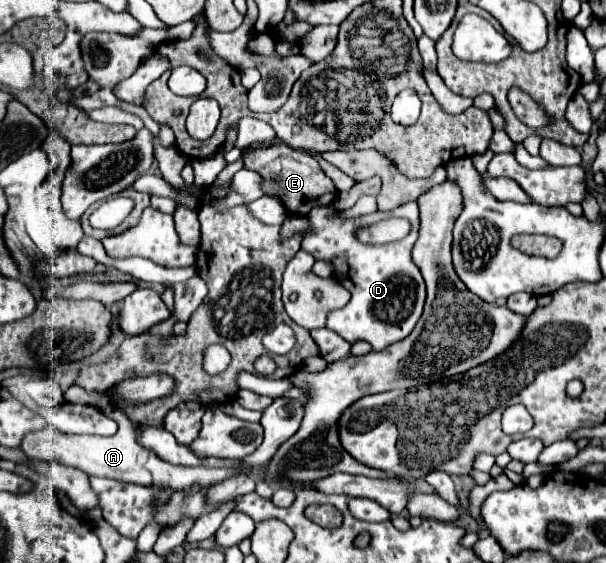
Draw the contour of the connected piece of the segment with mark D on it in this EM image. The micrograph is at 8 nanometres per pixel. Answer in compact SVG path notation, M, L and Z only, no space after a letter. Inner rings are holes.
M416 202L402 204L390 212L374 212L368 216L342 220L334 214L332 206L316 206L308 214L312 224L312 234L308 234L302 242L302 250L314 254L316 260L328 260L334 264L338 280L352 292L352 300L342 310L334 310L328 314L326 326L340 334L344 340L354 344L356 340L366 340L374 350L384 350L386 346L406 338L422 316L426 286L418 266L412 262L412 246L418 238L420 226L420 210ZM384 218L408 218L412 222L412 230L404 240L392 244L362 244L356 238L356 230L364 226L372 226L372 222Z

